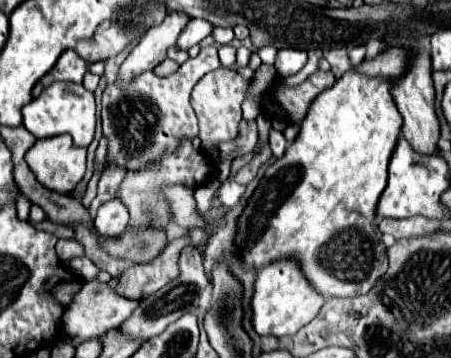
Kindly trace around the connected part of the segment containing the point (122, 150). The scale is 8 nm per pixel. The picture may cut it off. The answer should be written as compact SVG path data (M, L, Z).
M215 46L202 48L196 58L188 58L178 72L166 78L158 78L154 72L144 72L140 74L132 84L128 84L124 90L120 90L116 84L106 86L102 94L102 128L104 134L108 136L108 154L114 158L118 166L124 166L128 170L138 170L146 162L156 160L164 150L174 150L180 138L196 138L198 136L198 124L196 124L196 114L190 106L190 92L198 84L198 80L220 68L220 59L218 49Z

